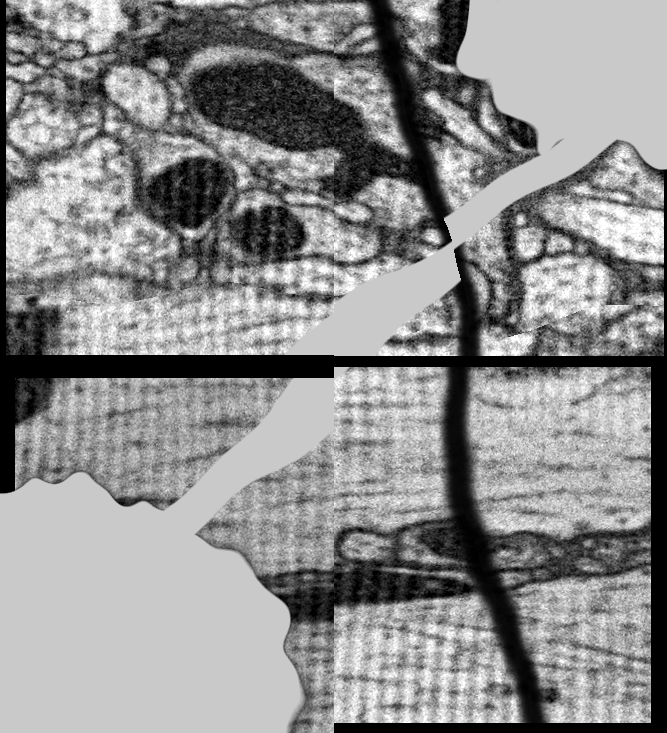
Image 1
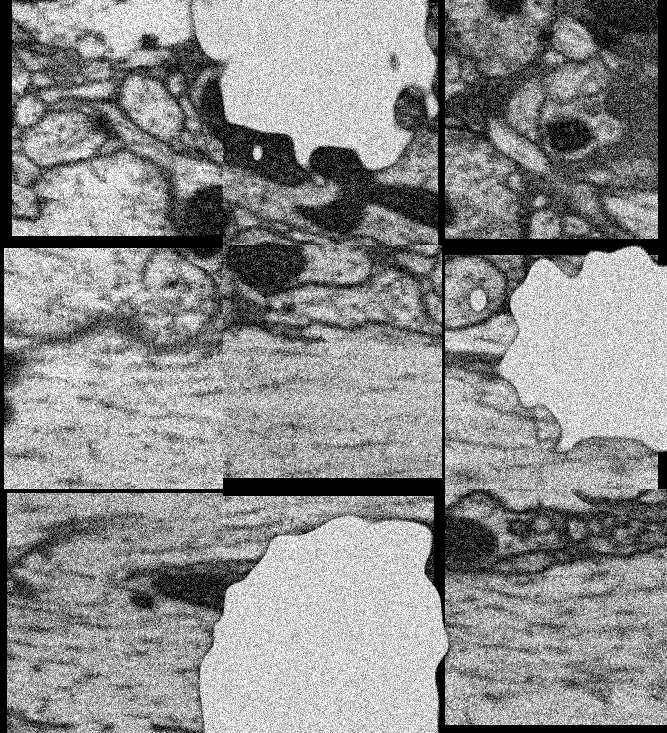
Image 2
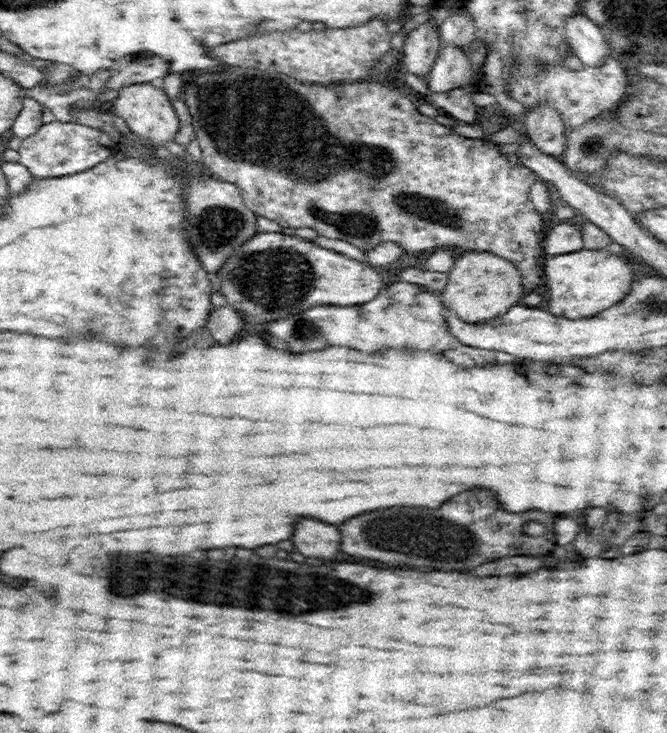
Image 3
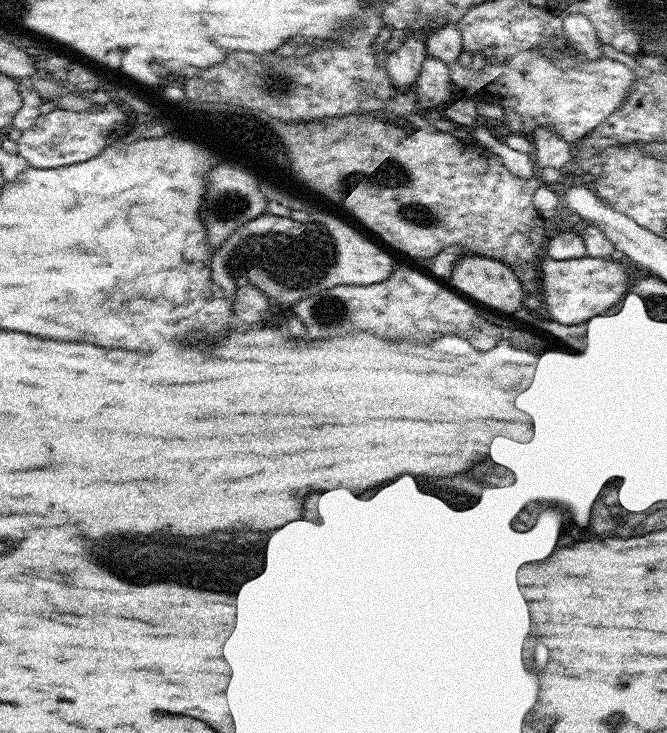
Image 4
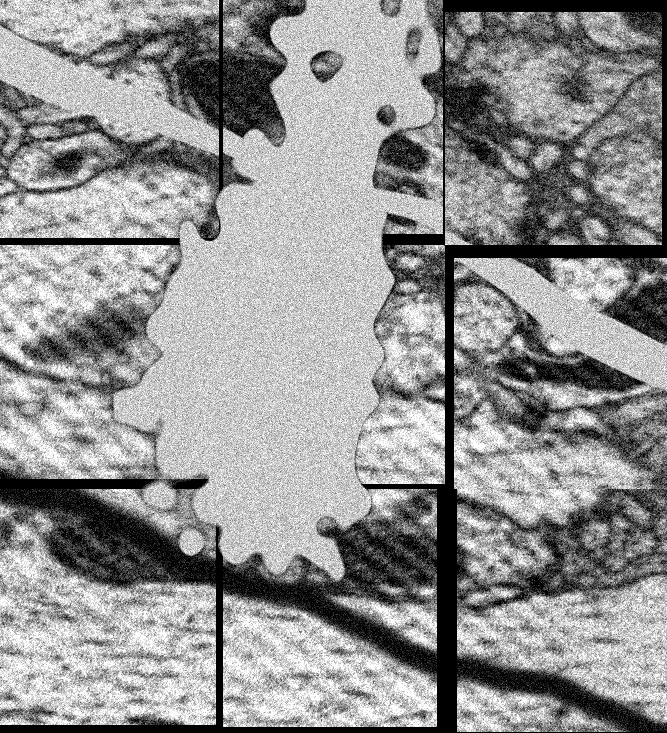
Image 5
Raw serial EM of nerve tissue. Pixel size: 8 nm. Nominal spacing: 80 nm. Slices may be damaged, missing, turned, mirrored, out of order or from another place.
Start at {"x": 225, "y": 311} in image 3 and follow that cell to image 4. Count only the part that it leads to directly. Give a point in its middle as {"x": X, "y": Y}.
{"x": 252, "y": 304}

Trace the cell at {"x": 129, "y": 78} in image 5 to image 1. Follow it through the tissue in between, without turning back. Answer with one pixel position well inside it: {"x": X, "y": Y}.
{"x": 144, "y": 98}

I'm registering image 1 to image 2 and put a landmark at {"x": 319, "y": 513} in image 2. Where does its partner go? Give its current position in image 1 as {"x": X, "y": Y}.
{"x": 360, "y": 506}

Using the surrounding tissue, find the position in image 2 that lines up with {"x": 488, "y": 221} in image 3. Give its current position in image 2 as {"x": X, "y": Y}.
{"x": 468, "y": 210}

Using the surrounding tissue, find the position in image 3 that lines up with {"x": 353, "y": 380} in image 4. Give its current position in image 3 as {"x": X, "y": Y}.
{"x": 333, "y": 405}

